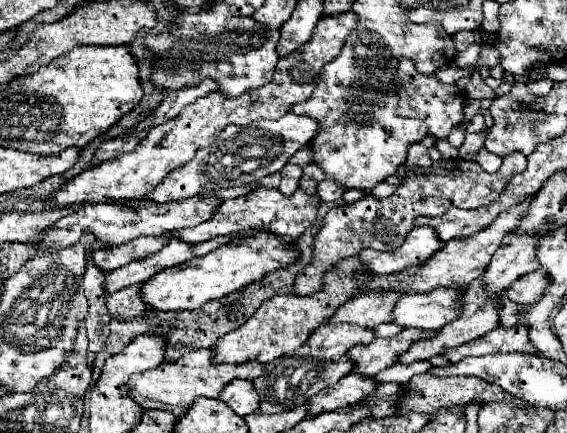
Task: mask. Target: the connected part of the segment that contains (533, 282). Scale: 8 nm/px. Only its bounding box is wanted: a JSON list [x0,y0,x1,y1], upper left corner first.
[505,270,547,306]

